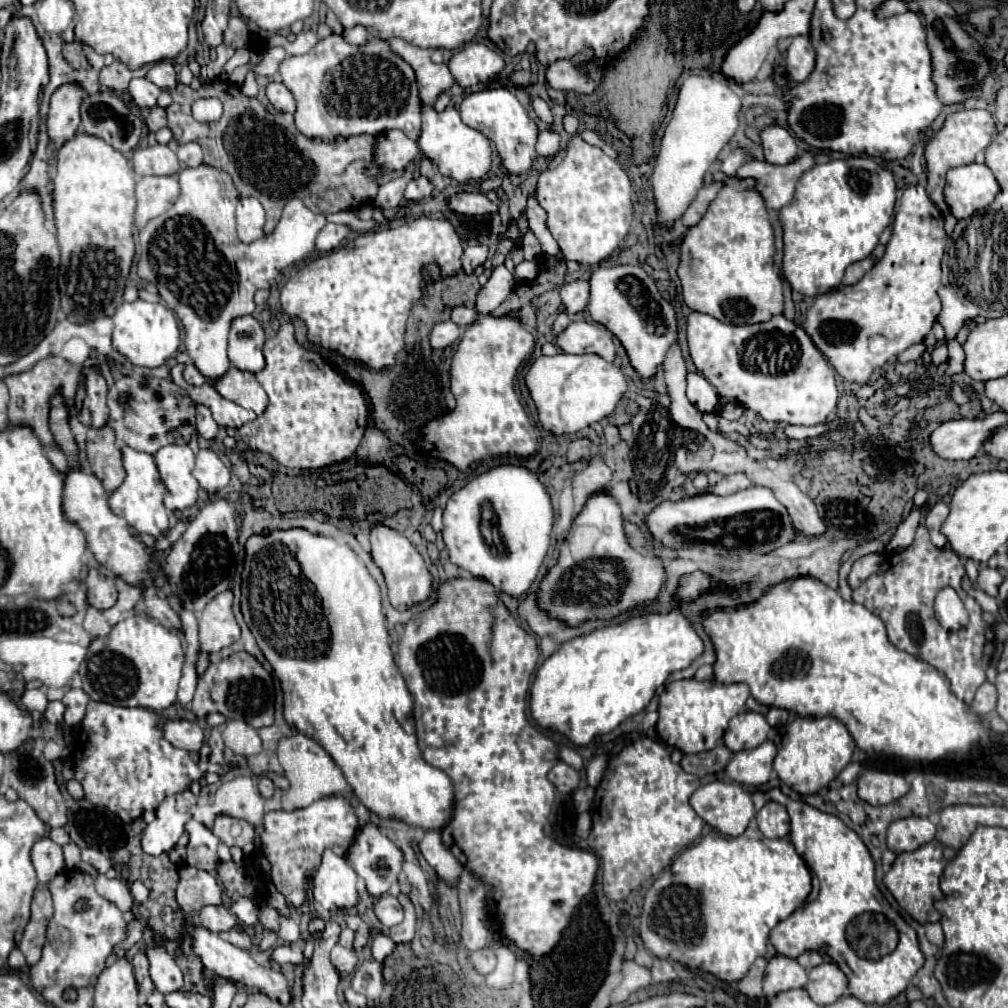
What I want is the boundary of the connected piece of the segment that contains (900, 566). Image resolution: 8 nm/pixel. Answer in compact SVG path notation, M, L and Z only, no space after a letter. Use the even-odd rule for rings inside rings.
M921 524L917 528L917 536L911 548L887 558L881 566L883 568L879 572L869 576L859 588L853 590L853 600L869 608L885 622L889 642L895 648L905 650L907 654L913 654L915 658L941 670L951 682L951 692L959 700L969 704L973 700L977 686L985 682L985 670L993 654L993 644L989 644L987 640L989 626L983 622L981 616L983 610L967 592L963 592L963 604L971 616L967 630L947 632L939 626L939 622L933 616L933 598L937 596L937 592L947 584L961 584L963 580L965 568L959 556L949 546L941 550L935 548L929 540L927 528Z

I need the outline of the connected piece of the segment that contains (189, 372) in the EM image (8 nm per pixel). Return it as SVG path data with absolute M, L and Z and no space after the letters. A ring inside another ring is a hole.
M187 364L187 368L183 370L183 378L185 378L187 384L191 384L191 386L203 386L203 384L207 382L193 364Z

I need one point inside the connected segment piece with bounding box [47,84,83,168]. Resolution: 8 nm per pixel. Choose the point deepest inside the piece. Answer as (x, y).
(63, 119)

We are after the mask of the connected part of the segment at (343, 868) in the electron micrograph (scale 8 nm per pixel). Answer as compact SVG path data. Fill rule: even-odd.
M331 850L323 852L321 866L313 878L313 898L325 910L355 908L359 904L355 870Z

